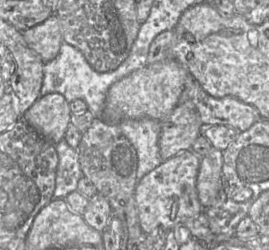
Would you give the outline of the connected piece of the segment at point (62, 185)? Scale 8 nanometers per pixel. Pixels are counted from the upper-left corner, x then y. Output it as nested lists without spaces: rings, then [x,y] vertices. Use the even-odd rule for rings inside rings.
[[[64,140],[60,141],[58,144],[55,144],[59,162],[55,190],[53,193],[54,199],[65,199],[66,196],[69,195],[71,192],[76,191],[78,182],[84,177],[78,159],[77,146],[79,142],[80,141],[77,142],[76,147],[67,144]]]

